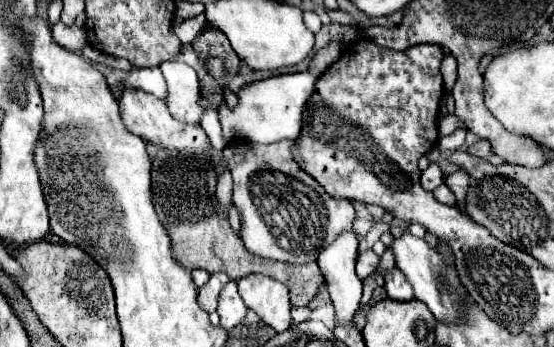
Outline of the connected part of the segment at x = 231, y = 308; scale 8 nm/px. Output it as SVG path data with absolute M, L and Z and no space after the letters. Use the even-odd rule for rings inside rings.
M229 281L221 295L219 295L219 307L217 307L217 313L221 315L221 327L223 329L233 329L237 325L243 323L245 315L247 315L247 305L243 303L243 299L239 297L237 293L237 283L235 281Z

